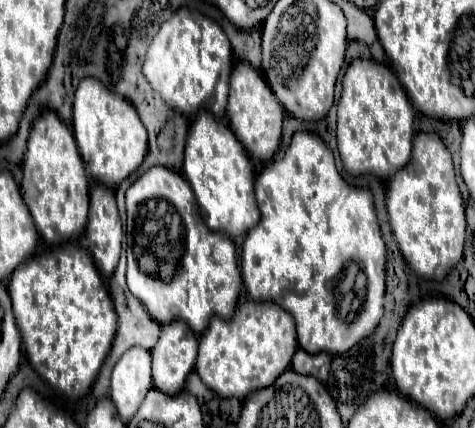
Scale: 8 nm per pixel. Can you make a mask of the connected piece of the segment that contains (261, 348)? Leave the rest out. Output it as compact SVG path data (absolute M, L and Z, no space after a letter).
M245 302L227 322L211 318L211 326L199 338L195 370L203 384L217 396L243 400L255 390L271 386L289 368L295 350L297 338L291 314L273 302Z

